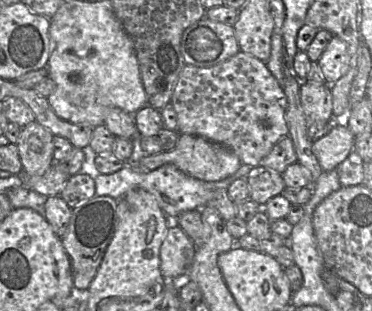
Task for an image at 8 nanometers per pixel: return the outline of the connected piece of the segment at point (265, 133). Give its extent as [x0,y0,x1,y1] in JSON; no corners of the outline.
[171,51,289,167]

